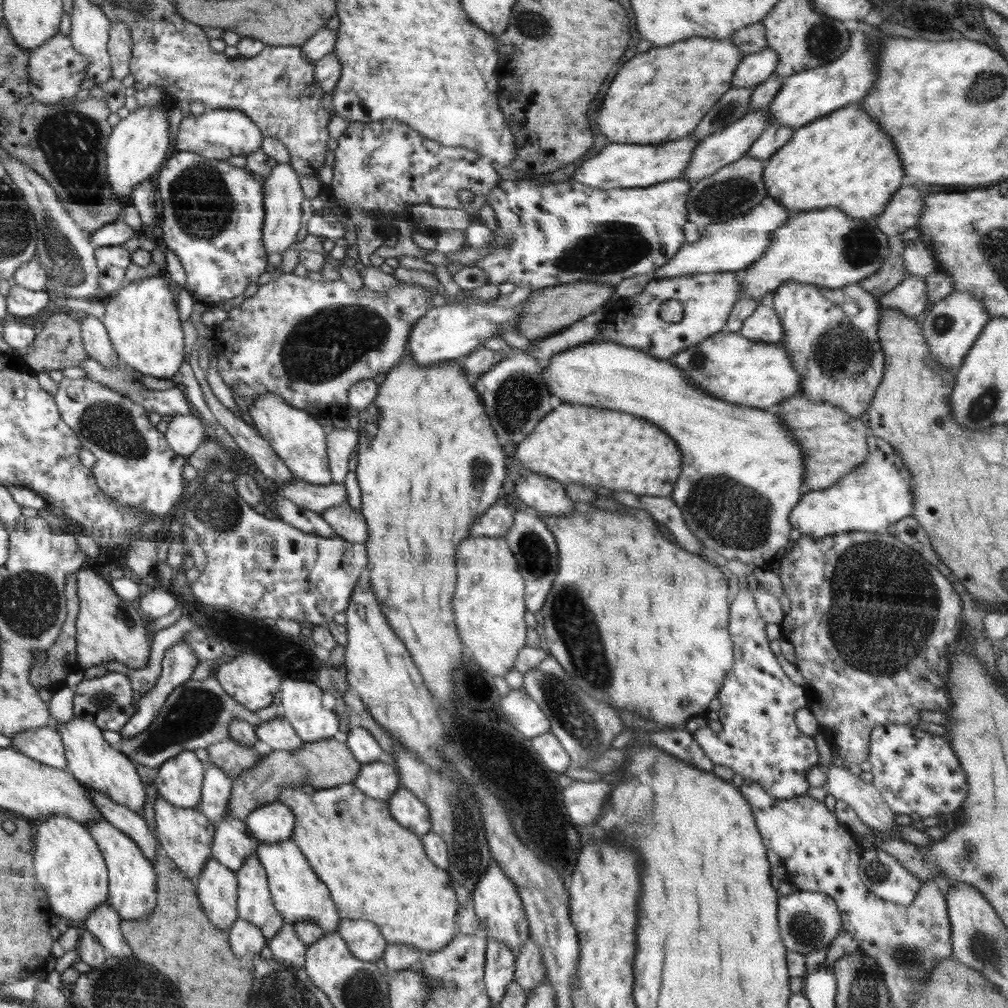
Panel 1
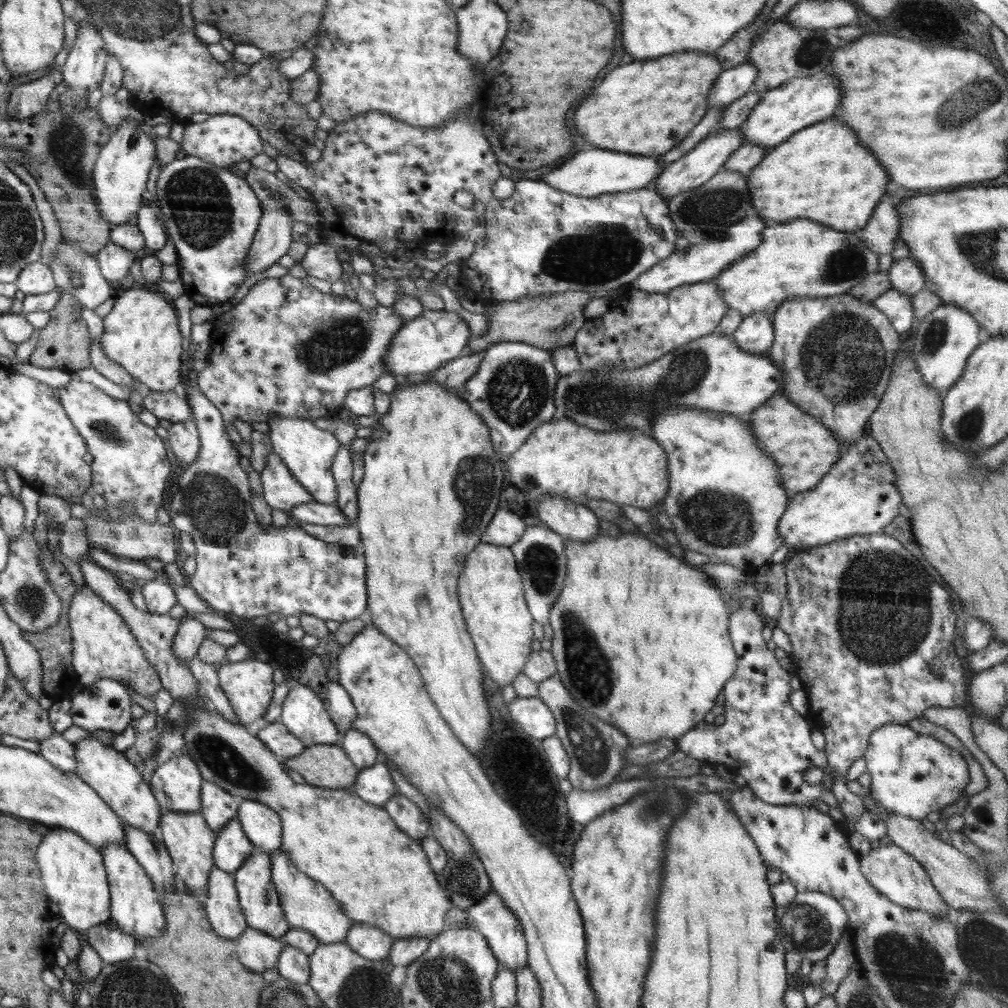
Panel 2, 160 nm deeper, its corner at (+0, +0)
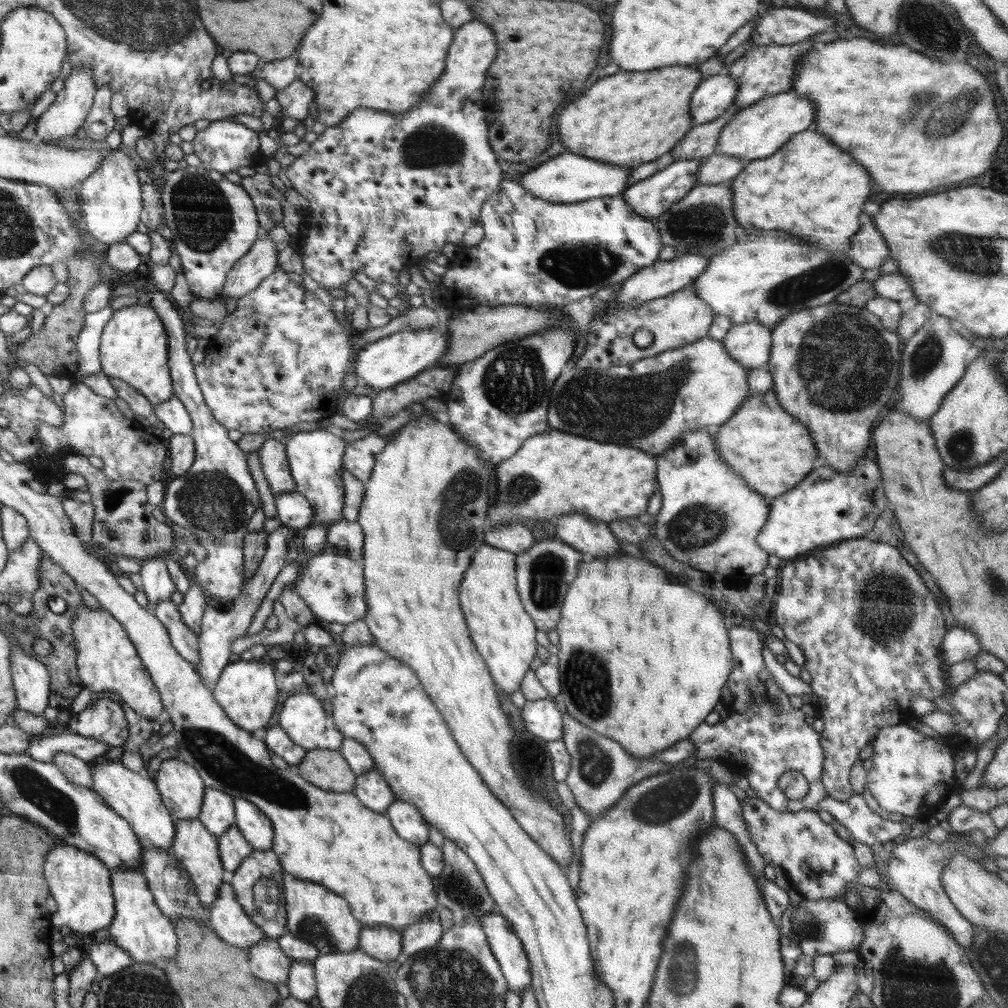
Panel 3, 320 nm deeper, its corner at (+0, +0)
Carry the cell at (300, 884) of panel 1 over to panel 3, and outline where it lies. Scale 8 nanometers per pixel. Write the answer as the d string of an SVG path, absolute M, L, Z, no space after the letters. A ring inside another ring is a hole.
M287 872L284 876L287 884L288 932L318 948L320 954L357 950L363 926L350 914L348 902L320 884L298 880Z

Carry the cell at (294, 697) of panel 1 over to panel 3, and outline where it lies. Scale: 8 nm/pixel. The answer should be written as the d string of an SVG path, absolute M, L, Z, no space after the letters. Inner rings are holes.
M297 693L282 706L278 725L296 743L308 750L336 750L342 746L344 736L336 728L326 726L328 714L314 695Z

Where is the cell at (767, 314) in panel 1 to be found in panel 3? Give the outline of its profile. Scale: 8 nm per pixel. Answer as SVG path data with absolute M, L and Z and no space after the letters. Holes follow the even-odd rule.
M756 321L732 325L721 343L726 352L745 368L763 368L771 353L771 330Z

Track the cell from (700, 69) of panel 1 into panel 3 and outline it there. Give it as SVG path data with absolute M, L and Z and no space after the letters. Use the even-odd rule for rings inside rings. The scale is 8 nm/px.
M663 66L644 72L620 72L614 76L606 76L598 80L588 92L584 92L578 100L568 104L558 114L558 138L566 150L576 155L614 164L618 167L636 169L642 164L653 162L670 153L674 145L684 138L693 127L690 112L691 98L696 87L702 82L698 66Z

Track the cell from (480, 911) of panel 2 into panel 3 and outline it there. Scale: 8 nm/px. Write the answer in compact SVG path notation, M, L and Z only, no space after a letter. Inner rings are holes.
M496 910L482 914L479 923L505 976L508 990L522 994L531 986L531 964L522 941L514 934L512 923Z

